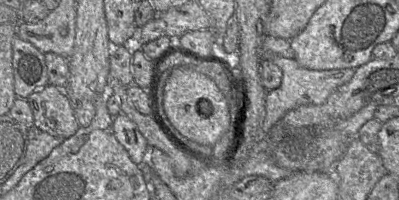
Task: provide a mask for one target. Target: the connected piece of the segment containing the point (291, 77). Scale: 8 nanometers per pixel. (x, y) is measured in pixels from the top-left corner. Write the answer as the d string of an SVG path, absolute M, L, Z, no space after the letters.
M263 56L271 57L272 62L276 64L282 71L282 82L276 89L268 90L265 101L265 118L263 120L263 131L265 136L271 128L285 115L289 110L295 109L302 105L320 105L323 104L328 96L339 86L347 83L354 75L353 68L325 69L314 70L300 66L294 58L285 58L281 56Z

